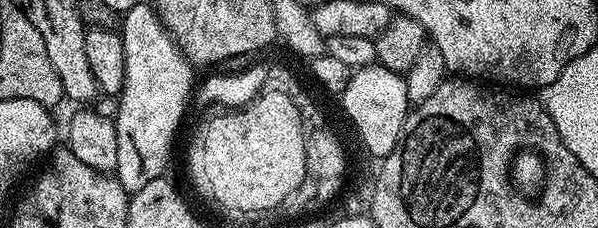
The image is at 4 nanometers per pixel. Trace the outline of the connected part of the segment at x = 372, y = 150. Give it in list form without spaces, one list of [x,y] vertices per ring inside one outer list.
[[[372,65],[358,68],[352,74],[349,85],[345,85],[341,102],[344,113],[359,130],[359,139],[367,146],[368,153],[376,157],[389,154],[397,145],[407,120],[409,102],[406,78],[400,72],[391,71],[388,67]]]

